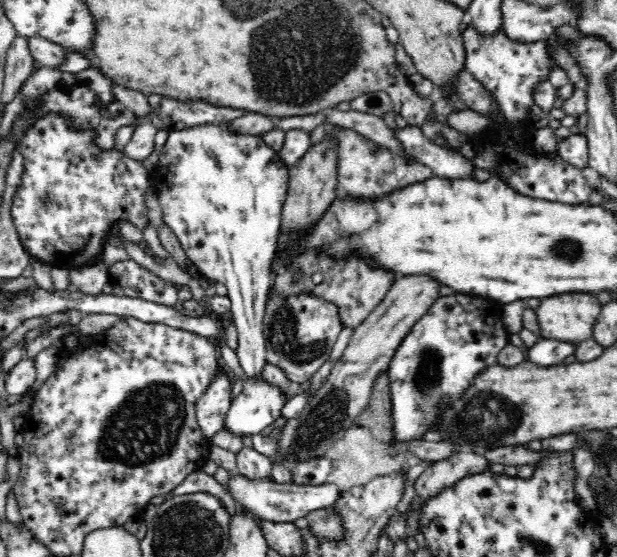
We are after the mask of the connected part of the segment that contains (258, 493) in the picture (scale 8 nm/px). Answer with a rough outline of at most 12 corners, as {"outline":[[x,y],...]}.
{"outline":[[231,473],[233,508],[291,523],[331,506],[333,483],[281,484]]}

